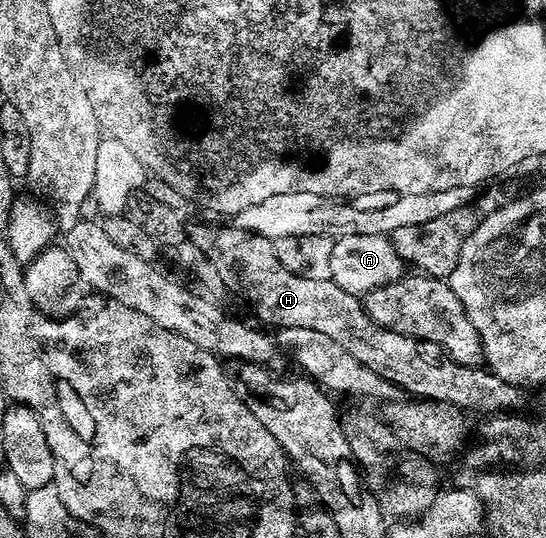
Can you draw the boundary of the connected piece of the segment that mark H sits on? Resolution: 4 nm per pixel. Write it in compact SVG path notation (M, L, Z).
M192 224L187 225L187 239L197 248L206 254L210 266L218 270L218 278L225 289L237 292L244 300L252 303L252 308L256 311L256 316L260 320L265 320L268 324L273 324L273 329L279 330L286 327L302 327L303 329L318 330L325 333L327 337L334 338L340 342L350 354L365 364L374 373L390 383L395 384L397 389L404 388L409 397L422 400L437 400L438 402L450 402L454 406L476 412L480 414L495 414L498 412L515 413L516 408L523 402L525 393L517 384L502 382L487 367L462 366L454 362L447 356L443 348L429 340L416 340L413 336L398 334L389 328L379 328L370 318L370 314L365 310L361 297L350 294L342 290L329 280L311 280L310 278L298 277L286 270L279 262L279 255L275 252L273 241L267 240L264 236L259 236L253 232L247 232L235 226L229 228L215 228L212 224Z

